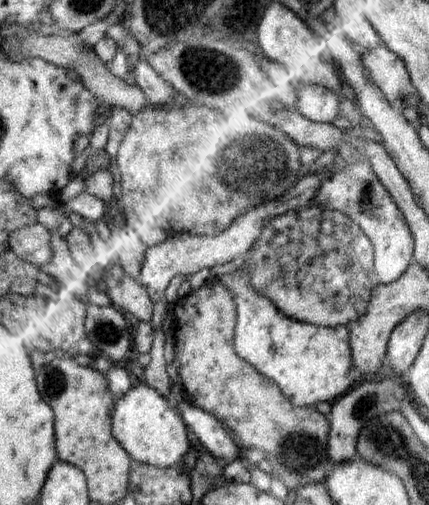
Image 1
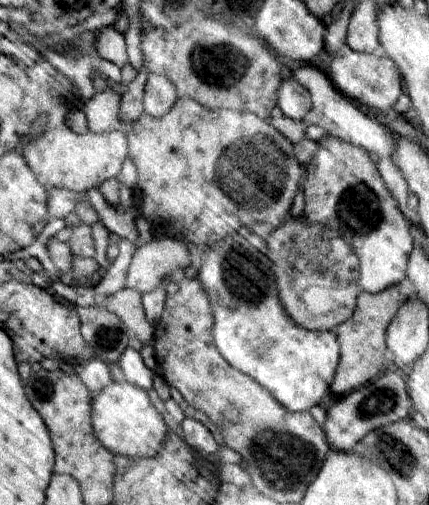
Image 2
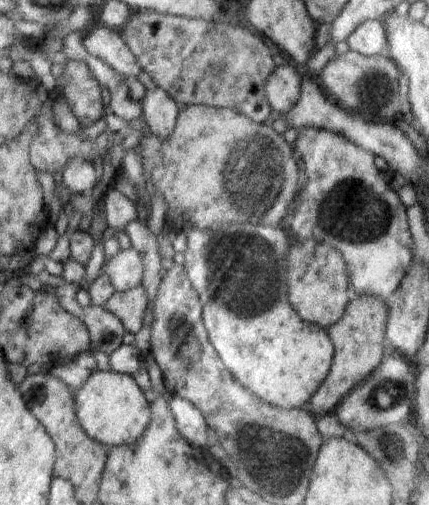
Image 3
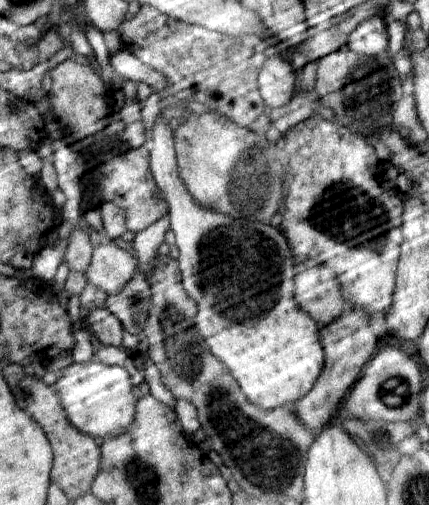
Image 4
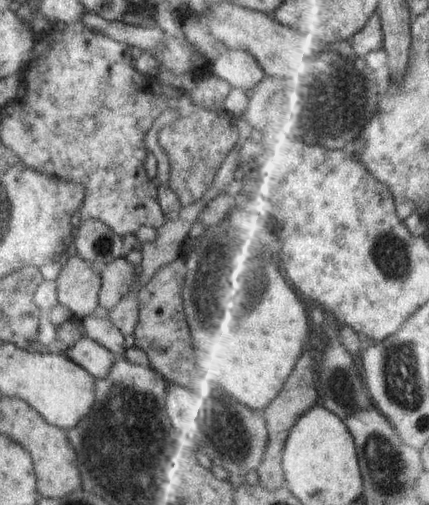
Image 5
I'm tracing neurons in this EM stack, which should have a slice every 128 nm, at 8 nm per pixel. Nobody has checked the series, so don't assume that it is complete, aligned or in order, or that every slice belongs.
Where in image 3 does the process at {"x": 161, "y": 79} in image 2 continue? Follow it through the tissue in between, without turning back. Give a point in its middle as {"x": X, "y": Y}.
{"x": 161, "y": 111}

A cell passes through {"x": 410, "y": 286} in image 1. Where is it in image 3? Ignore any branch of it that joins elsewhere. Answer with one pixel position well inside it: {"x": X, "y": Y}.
{"x": 359, "y": 337}

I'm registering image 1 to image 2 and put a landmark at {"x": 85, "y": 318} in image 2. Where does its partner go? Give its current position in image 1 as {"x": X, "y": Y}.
{"x": 90, "y": 313}

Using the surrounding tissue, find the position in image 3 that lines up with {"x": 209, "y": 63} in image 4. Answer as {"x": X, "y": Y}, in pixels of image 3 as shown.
{"x": 209, "y": 63}

